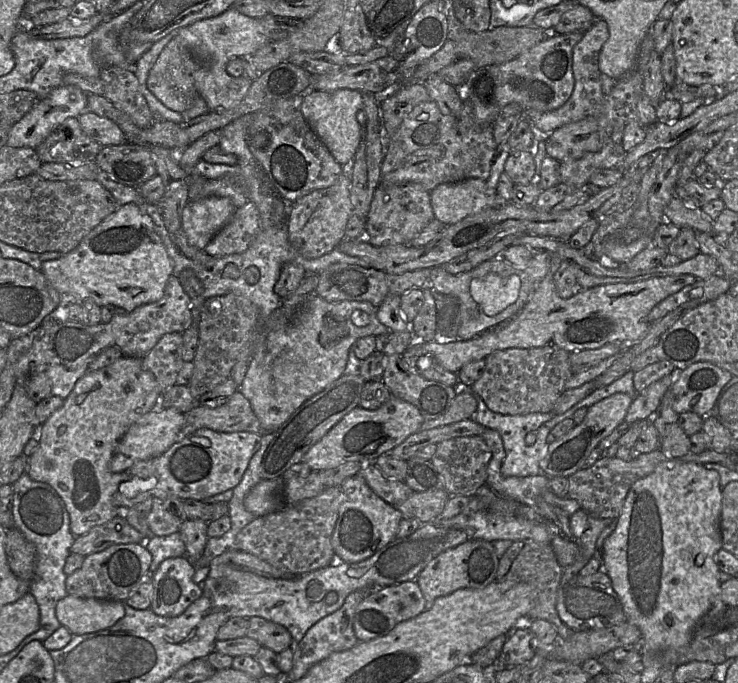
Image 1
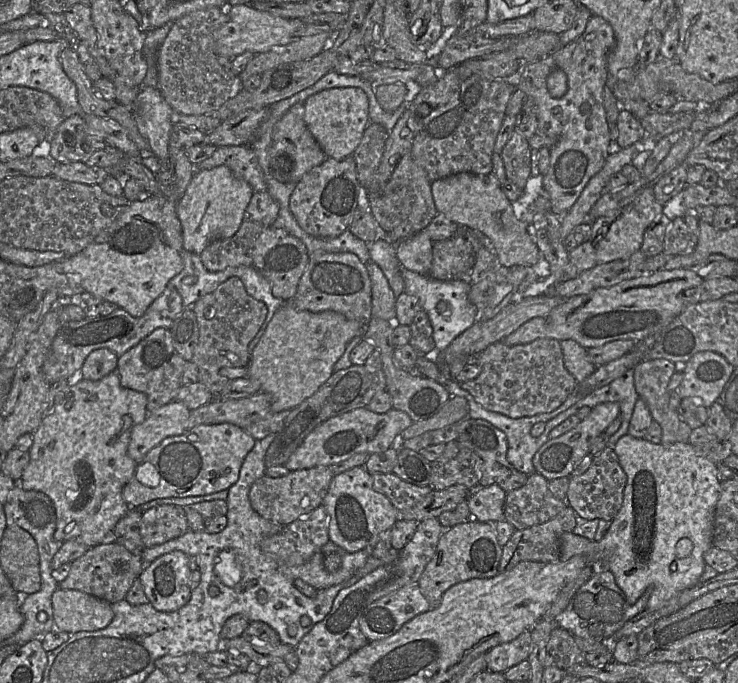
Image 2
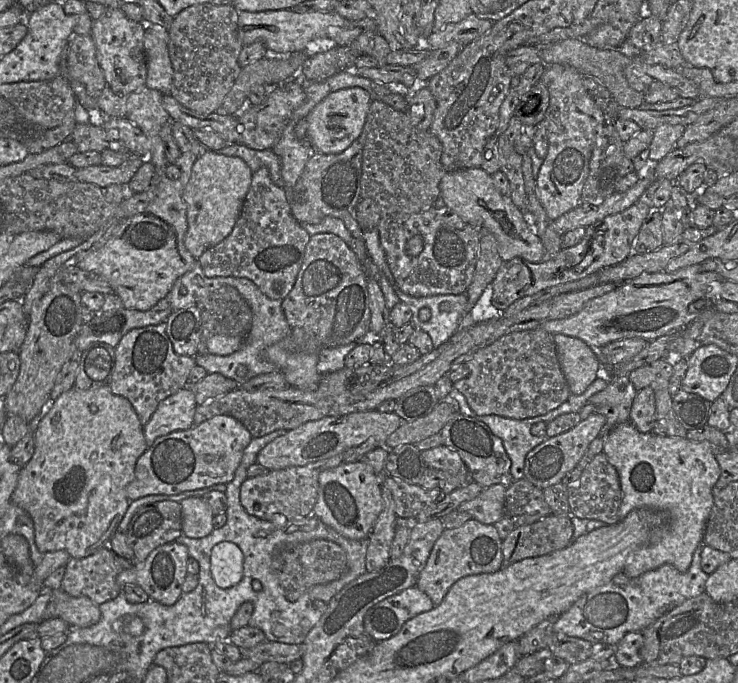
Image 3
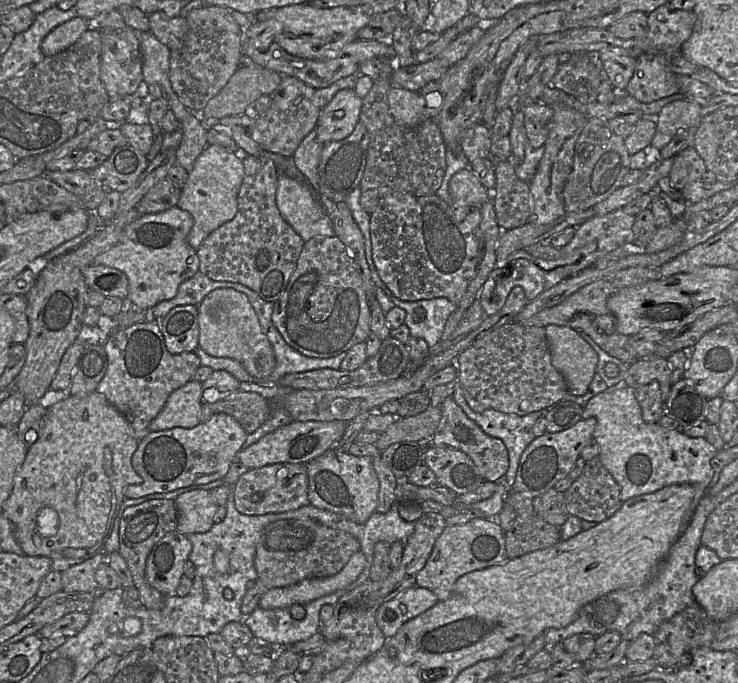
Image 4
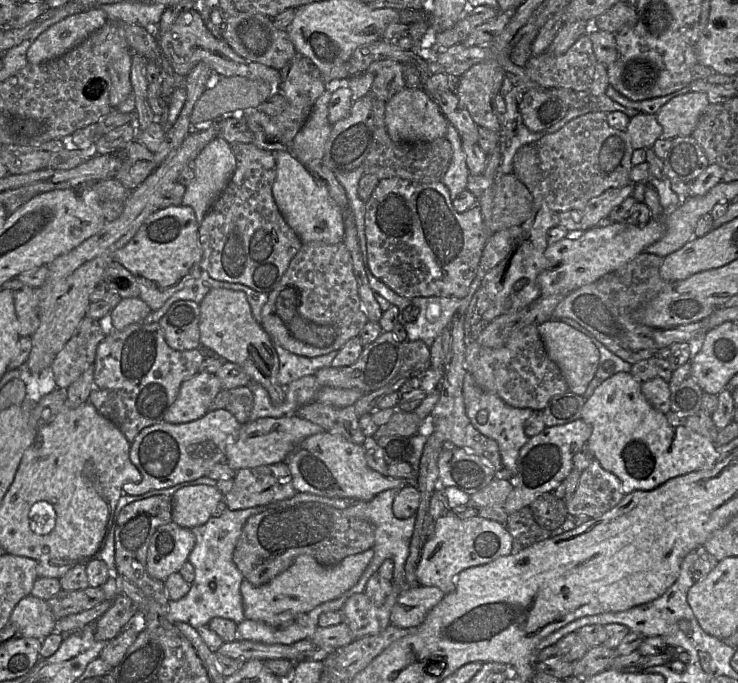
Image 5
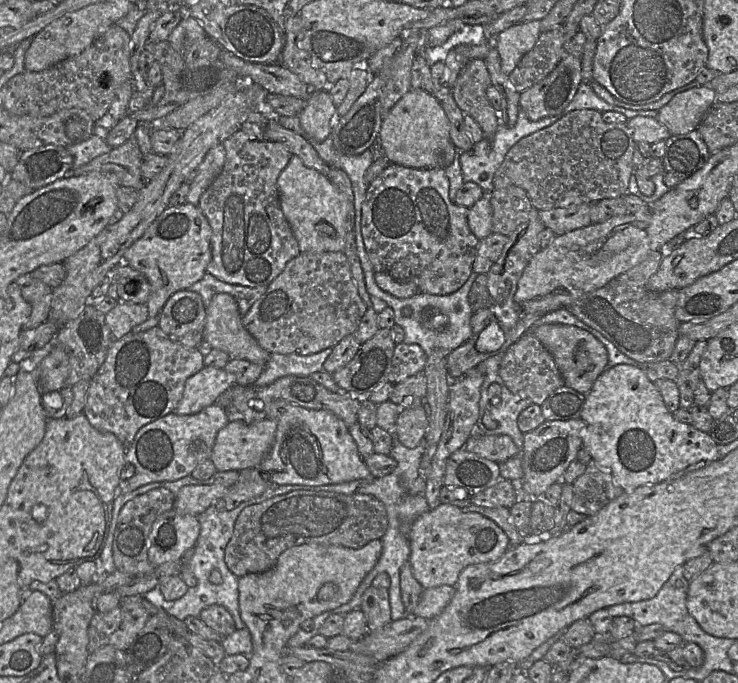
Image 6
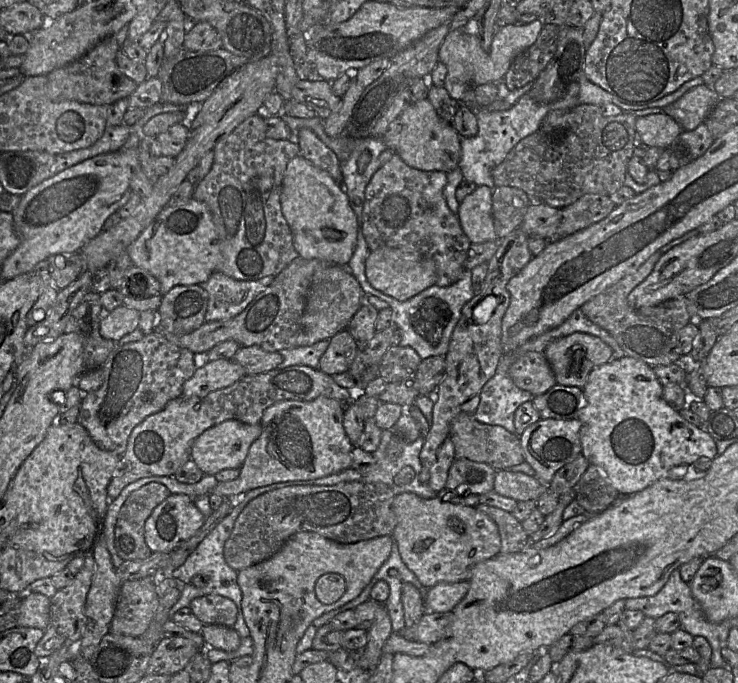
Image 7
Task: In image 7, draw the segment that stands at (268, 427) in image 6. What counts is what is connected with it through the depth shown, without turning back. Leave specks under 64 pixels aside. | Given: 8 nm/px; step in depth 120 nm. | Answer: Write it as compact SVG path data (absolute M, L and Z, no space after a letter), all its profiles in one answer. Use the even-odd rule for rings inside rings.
M238 420L215 424L196 438L191 447L191 459L205 475L215 475L228 468L241 468L251 444L261 432L260 424L249 425Z

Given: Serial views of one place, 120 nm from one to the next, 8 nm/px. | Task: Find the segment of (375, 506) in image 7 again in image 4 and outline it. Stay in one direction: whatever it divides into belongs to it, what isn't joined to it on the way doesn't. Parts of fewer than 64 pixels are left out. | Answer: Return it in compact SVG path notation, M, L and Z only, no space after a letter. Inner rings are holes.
M311 519L276 520L260 533L254 565L257 579L242 599L241 612L249 616L270 589L286 587L310 578L325 578L339 573L353 554L360 551L359 541L351 534Z

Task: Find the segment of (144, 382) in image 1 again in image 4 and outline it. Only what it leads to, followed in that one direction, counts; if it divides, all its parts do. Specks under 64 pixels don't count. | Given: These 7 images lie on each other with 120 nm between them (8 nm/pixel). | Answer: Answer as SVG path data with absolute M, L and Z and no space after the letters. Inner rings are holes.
M96 391L84 397L68 395L64 400L47 408L46 416L38 432L38 439L28 448L25 459L14 478L11 494L2 505L2 513L14 524L15 538L23 553L26 556L49 557L51 559L51 570L63 572L72 565L79 564L104 551L104 544L111 533L116 514L125 499L124 488L128 485L141 484L143 481L132 466L132 456L138 444L139 440L134 435L127 419L108 402L104 395Z

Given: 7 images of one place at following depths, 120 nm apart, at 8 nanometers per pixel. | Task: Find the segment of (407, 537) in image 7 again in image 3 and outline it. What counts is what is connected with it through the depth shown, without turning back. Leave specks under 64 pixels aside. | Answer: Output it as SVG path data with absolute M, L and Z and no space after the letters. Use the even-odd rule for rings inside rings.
M474 518L459 527L444 529L433 546L416 586L431 598L435 606L439 605L457 580L469 575L499 571L503 567L502 542L493 524L483 524Z

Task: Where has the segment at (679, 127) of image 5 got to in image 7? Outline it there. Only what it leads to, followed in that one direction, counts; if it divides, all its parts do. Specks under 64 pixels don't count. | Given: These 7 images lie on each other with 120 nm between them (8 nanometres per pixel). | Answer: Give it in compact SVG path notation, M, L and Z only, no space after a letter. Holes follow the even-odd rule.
M702 84L694 87L673 102L673 119L683 131L693 130L704 122L719 99L710 86Z

